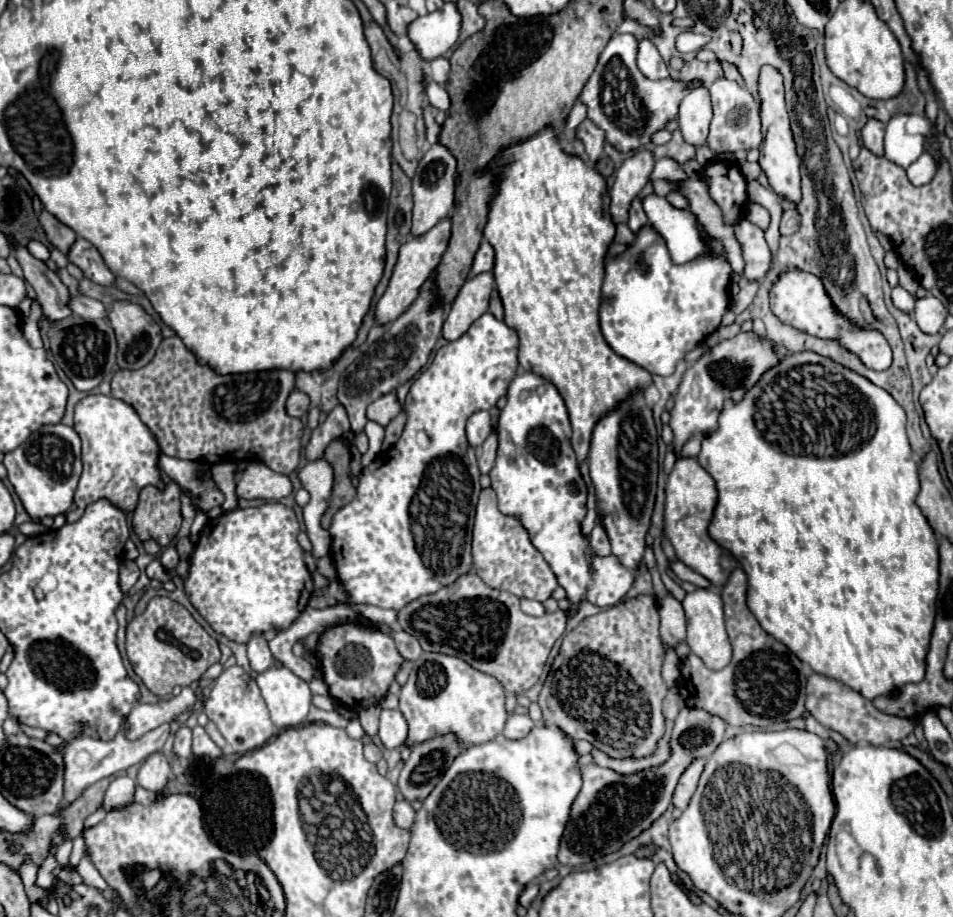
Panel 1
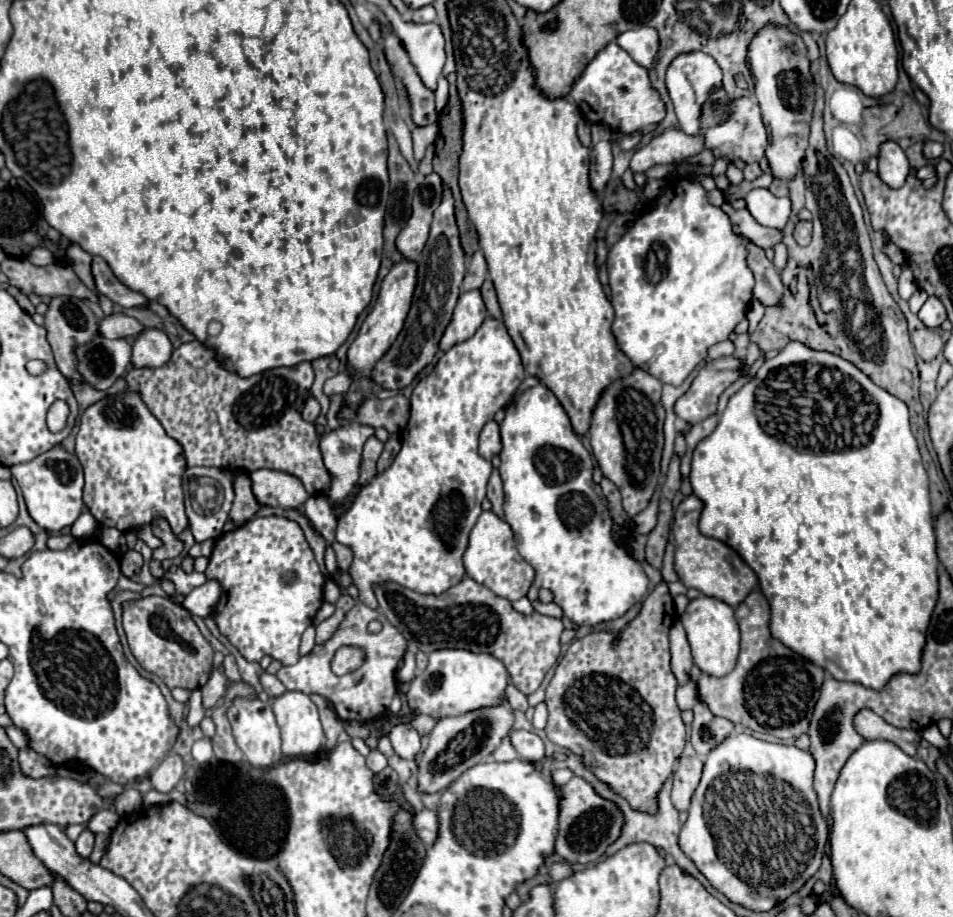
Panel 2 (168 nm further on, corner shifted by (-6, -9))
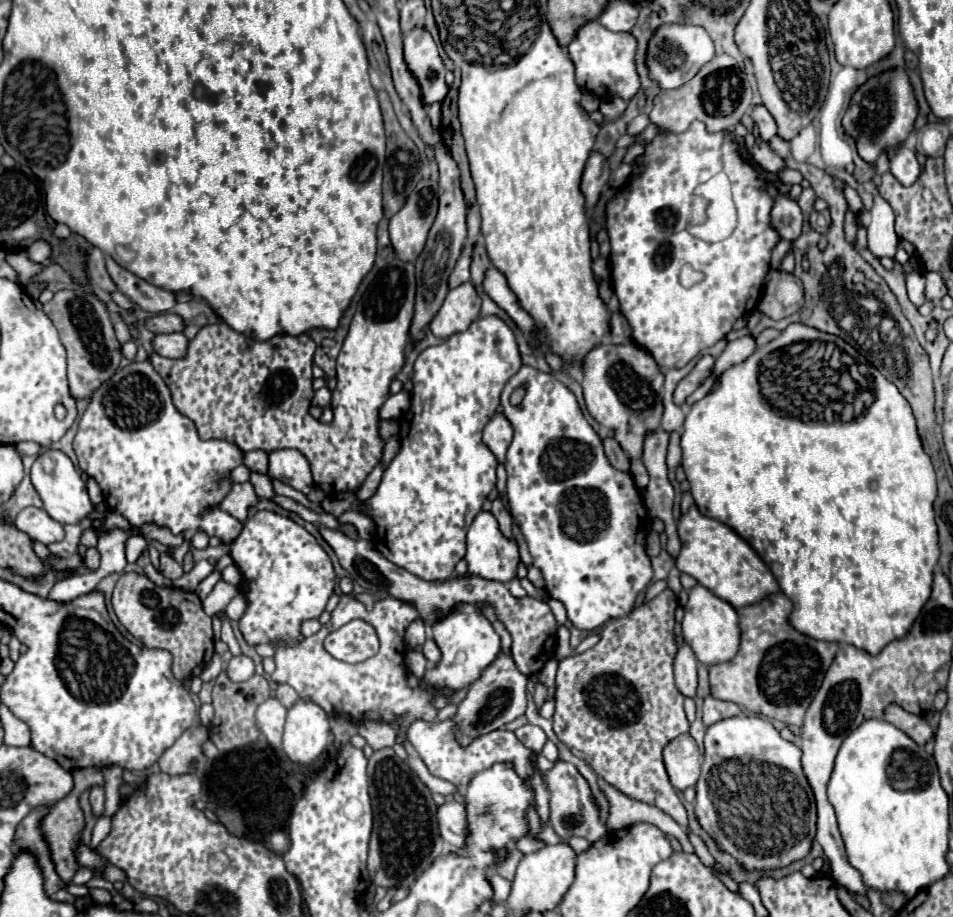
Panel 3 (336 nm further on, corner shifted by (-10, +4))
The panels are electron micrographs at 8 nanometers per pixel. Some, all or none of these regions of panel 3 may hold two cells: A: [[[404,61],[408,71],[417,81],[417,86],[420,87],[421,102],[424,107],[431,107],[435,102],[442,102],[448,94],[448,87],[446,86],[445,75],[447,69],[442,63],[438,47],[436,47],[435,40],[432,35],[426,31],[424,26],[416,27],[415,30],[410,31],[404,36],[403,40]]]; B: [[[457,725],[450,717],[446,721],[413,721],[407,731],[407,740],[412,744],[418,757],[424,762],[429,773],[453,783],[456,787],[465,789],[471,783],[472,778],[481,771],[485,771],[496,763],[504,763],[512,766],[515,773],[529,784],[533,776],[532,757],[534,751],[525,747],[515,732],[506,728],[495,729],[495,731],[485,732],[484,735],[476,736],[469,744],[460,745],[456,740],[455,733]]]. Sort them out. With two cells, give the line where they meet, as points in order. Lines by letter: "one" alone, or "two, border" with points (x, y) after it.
A: one
B: one

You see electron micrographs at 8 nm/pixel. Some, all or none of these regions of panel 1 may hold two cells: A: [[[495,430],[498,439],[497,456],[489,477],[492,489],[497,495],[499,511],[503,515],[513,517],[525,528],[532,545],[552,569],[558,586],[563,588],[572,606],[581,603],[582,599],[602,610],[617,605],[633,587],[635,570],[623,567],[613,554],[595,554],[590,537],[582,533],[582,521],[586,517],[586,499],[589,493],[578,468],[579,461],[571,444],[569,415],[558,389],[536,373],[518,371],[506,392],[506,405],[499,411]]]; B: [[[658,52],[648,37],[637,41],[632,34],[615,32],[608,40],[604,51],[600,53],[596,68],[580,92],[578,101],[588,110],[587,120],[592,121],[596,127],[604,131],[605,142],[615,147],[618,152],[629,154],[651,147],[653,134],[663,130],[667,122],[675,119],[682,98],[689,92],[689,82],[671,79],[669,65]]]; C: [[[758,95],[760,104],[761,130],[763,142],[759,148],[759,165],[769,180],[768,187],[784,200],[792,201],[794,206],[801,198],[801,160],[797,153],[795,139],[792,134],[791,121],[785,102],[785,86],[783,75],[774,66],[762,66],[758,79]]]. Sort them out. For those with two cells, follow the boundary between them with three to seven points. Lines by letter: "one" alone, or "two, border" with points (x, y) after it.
A: one
B: two, border (638, 41), (635, 56), (637, 67), (652, 79), (668, 77)
C: one

